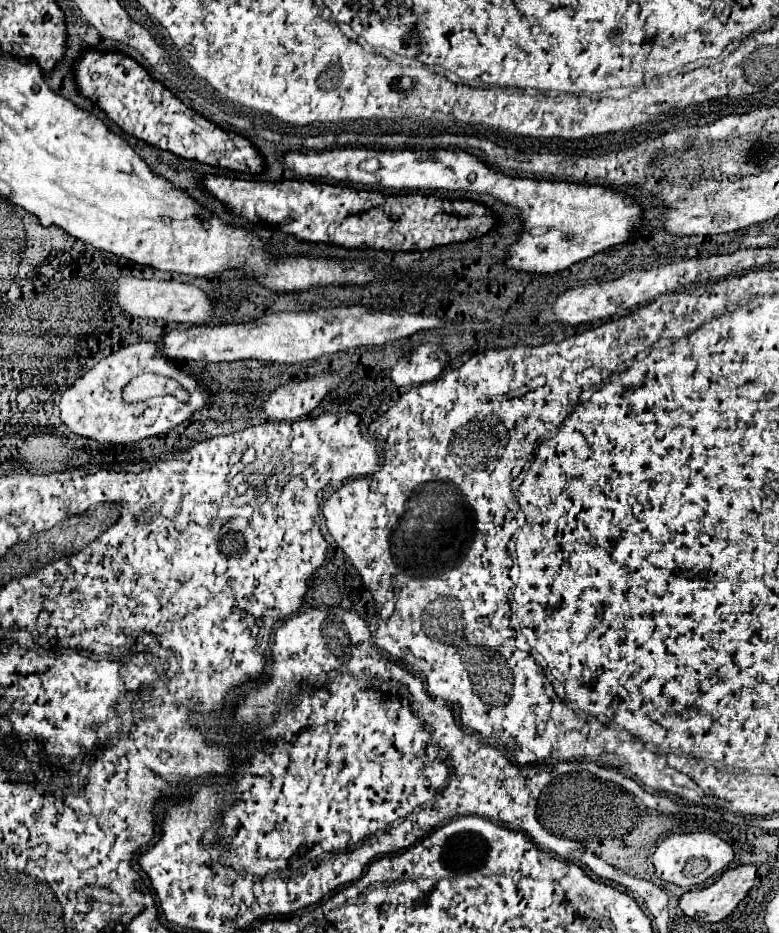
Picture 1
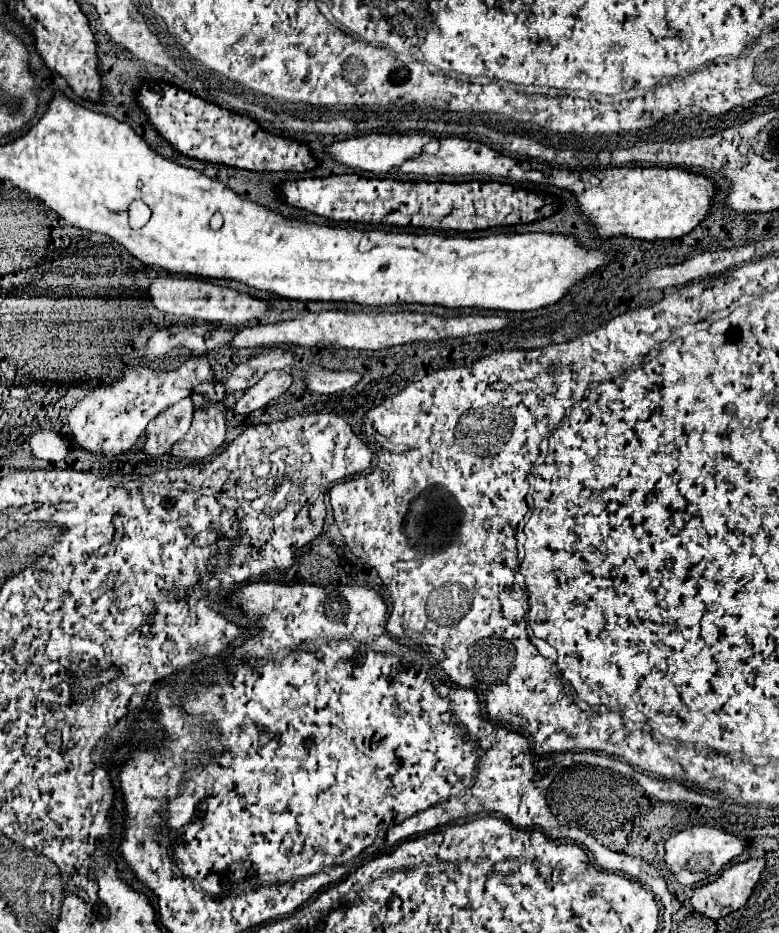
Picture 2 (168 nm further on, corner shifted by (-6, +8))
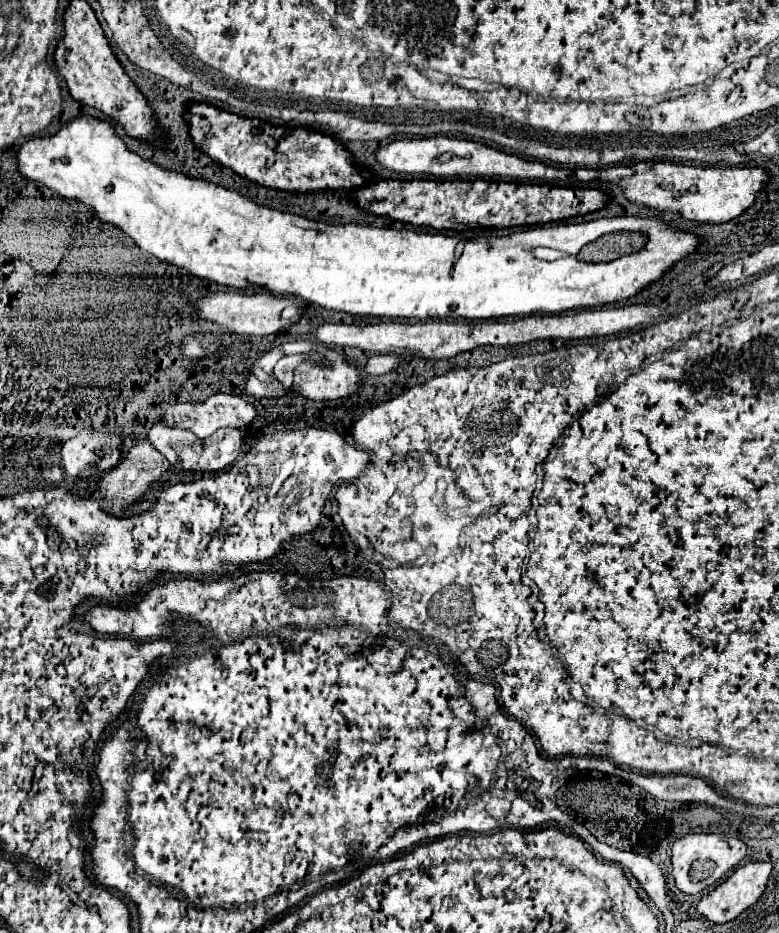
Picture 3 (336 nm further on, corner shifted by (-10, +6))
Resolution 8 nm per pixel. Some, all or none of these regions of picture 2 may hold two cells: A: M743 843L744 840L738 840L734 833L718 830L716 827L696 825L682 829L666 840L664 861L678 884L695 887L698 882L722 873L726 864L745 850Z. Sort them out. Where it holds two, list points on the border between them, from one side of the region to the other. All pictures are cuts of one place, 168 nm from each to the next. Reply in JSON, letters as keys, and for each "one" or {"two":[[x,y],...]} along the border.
{"A":"one"}

